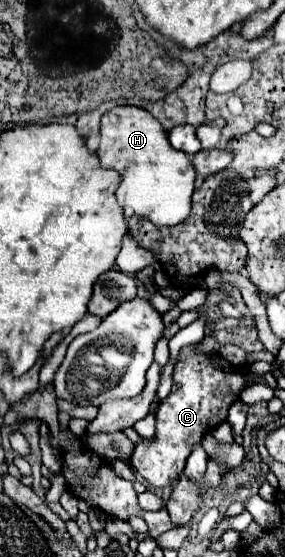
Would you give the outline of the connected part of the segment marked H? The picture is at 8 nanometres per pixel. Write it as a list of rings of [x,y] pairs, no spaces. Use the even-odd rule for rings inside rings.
[[[113,107],[101,119],[101,141],[97,149],[105,169],[121,175],[115,197],[127,215],[149,219],[157,227],[175,227],[191,211],[191,195],[195,191],[195,169],[187,153],[169,145],[167,133],[157,119],[141,107]]]

